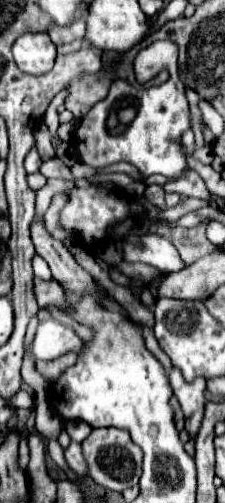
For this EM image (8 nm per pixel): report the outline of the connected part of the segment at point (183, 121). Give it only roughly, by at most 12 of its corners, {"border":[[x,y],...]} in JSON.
{"border":[[178,73],[158,87],[114,81],[74,151],[178,179],[190,129]]}

